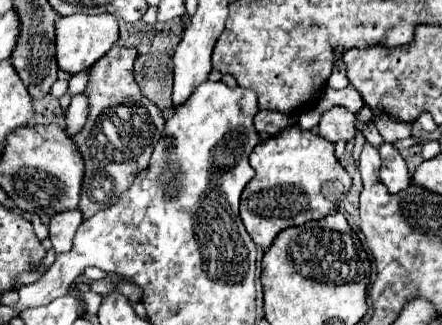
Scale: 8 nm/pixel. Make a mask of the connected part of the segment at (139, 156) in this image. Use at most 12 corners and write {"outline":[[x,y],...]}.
{"outline":[[136,49],[90,69],[84,219],[148,165],[166,119],[140,95]]}

